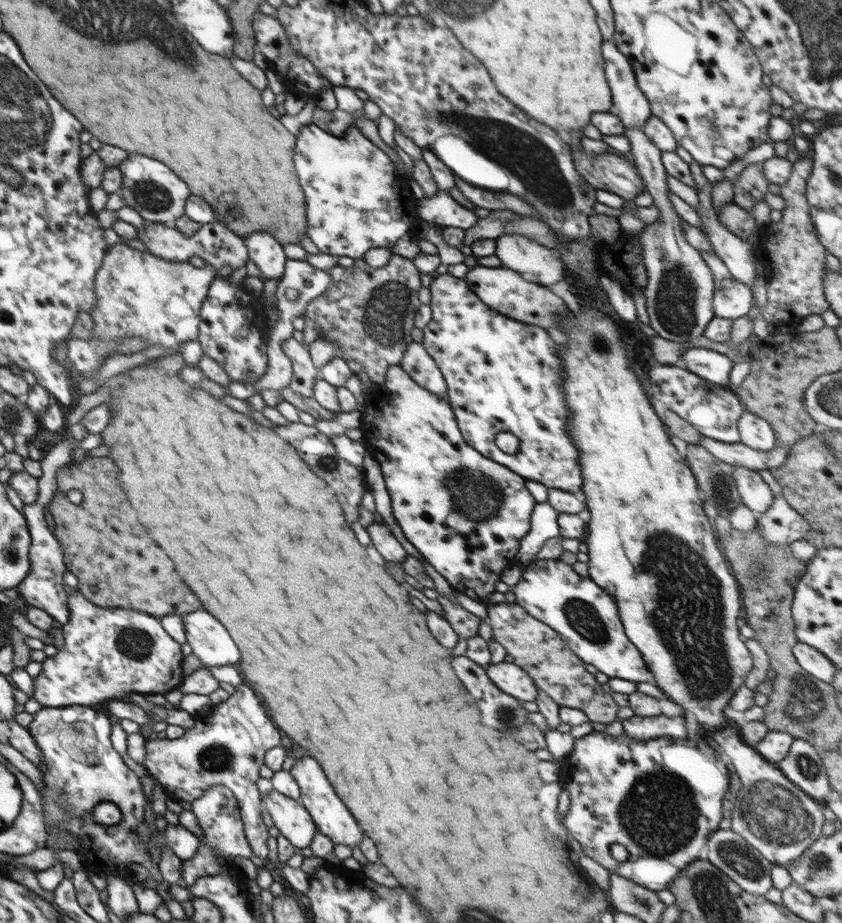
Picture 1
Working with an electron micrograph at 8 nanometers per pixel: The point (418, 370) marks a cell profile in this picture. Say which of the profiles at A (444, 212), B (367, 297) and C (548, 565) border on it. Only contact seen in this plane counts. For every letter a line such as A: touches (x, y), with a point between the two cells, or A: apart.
A: apart
B: touches (404, 352)
C: apart

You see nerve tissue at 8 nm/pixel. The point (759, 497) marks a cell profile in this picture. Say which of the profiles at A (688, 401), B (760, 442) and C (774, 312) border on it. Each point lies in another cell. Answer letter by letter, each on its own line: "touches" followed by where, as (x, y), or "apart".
A: apart
B: apart
C: apart

